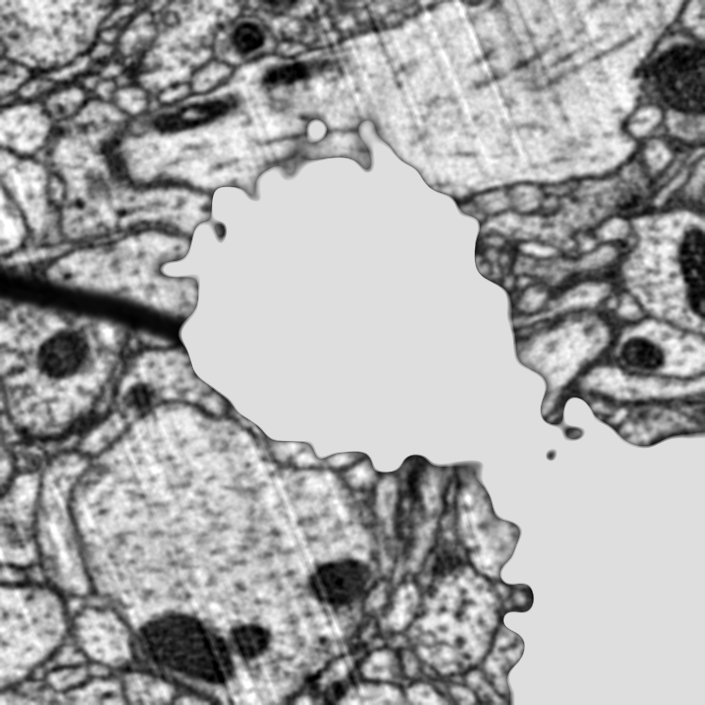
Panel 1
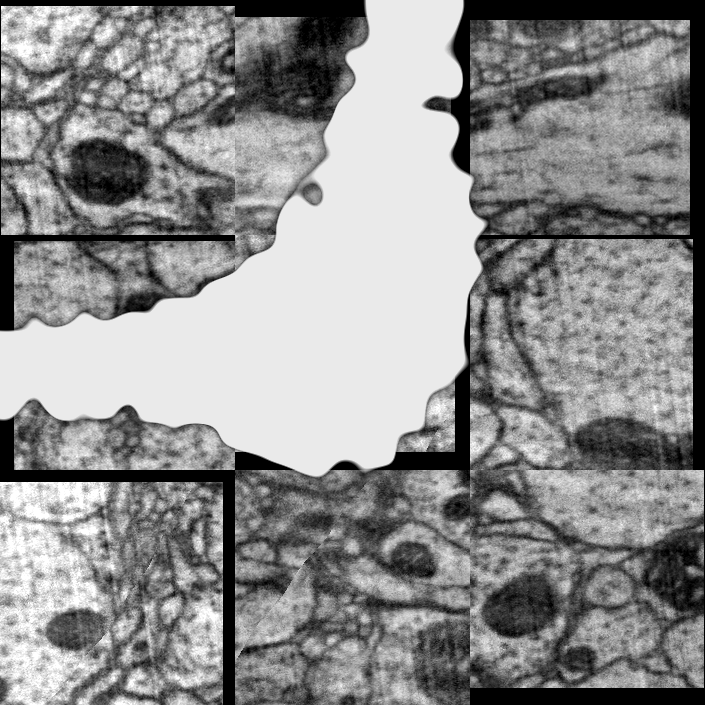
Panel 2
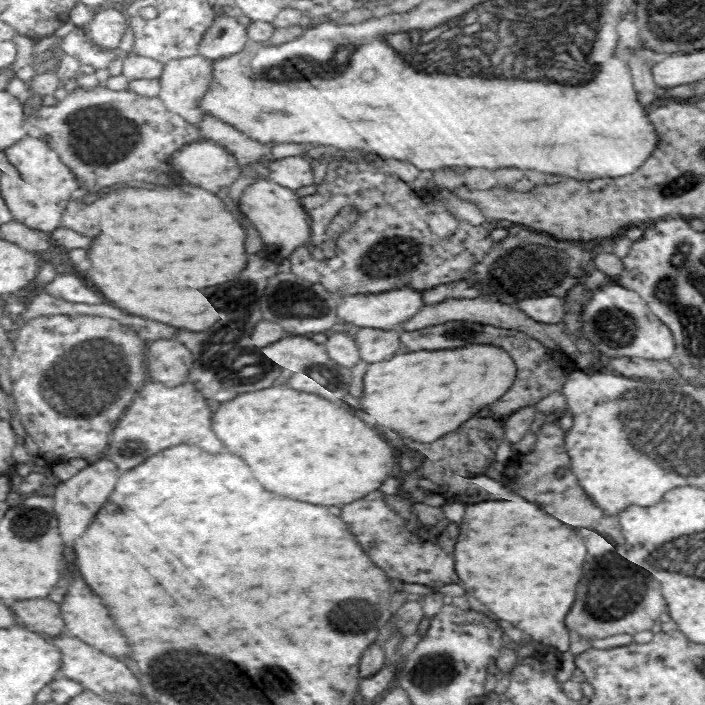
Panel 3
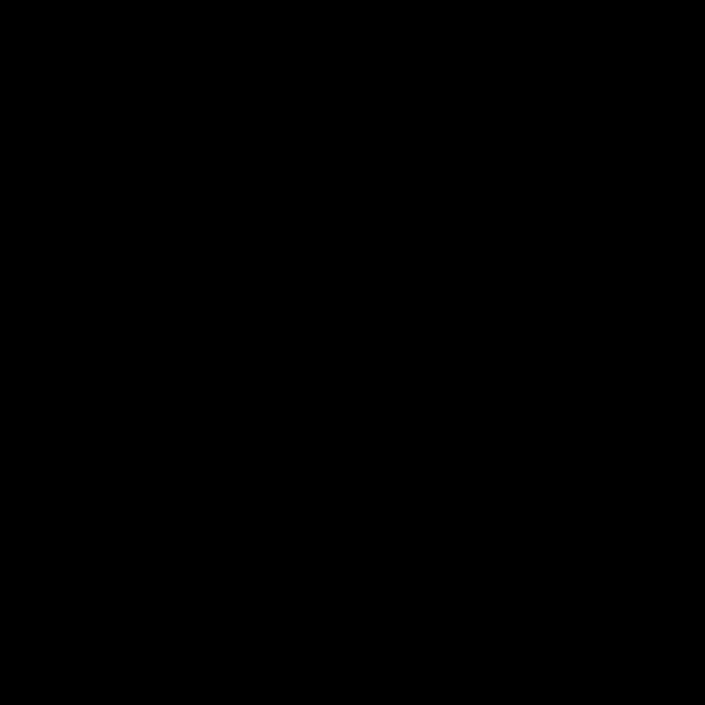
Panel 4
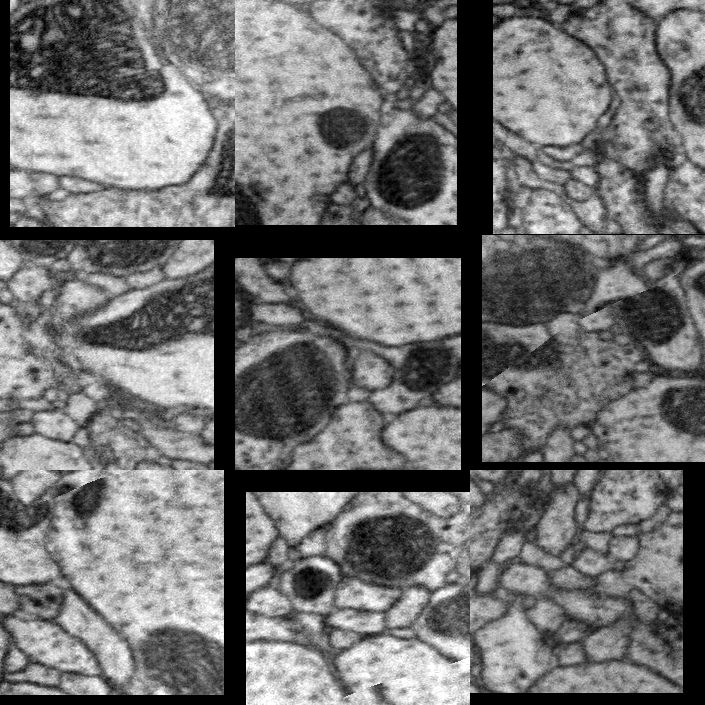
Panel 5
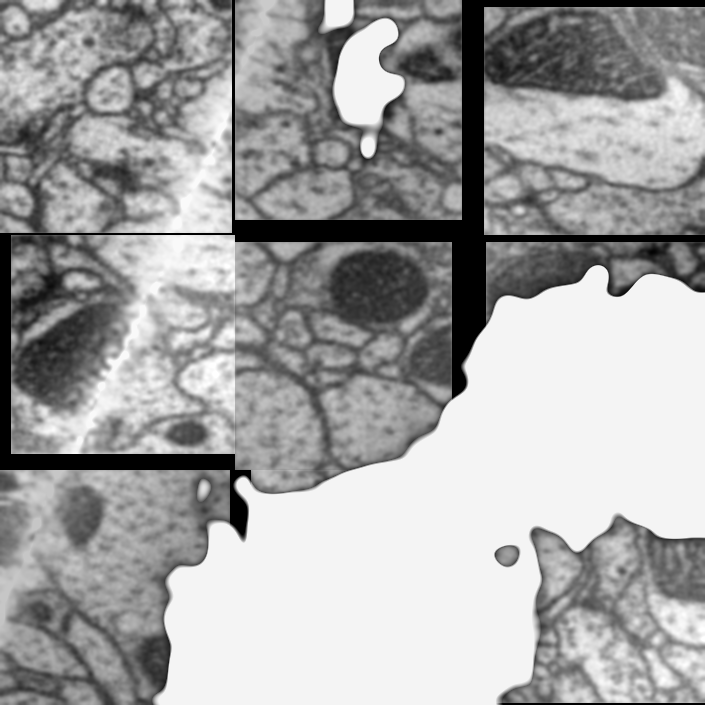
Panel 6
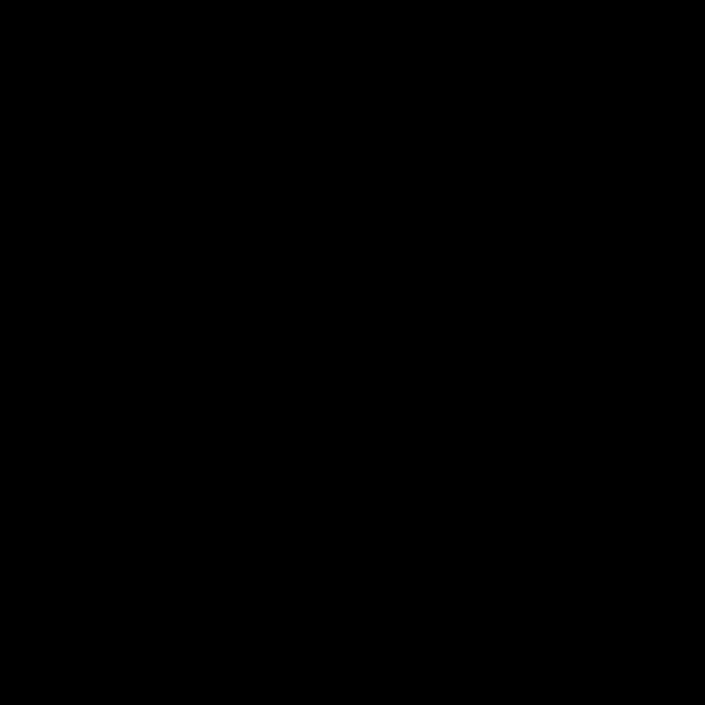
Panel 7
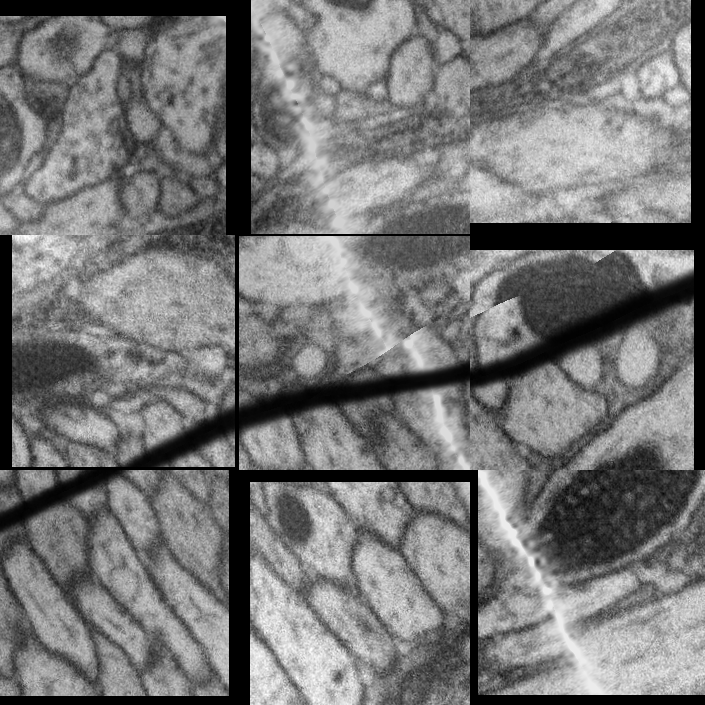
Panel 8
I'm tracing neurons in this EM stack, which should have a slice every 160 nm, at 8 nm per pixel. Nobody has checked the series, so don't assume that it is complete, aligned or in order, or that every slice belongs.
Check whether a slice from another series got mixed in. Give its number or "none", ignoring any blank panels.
8

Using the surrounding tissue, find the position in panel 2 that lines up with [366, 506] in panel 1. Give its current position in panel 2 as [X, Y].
[98, 561]

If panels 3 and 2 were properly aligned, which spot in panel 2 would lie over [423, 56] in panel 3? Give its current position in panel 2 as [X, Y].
[649, 102]

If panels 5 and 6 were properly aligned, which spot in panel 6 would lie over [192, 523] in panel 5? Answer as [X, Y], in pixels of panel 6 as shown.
[190, 527]

